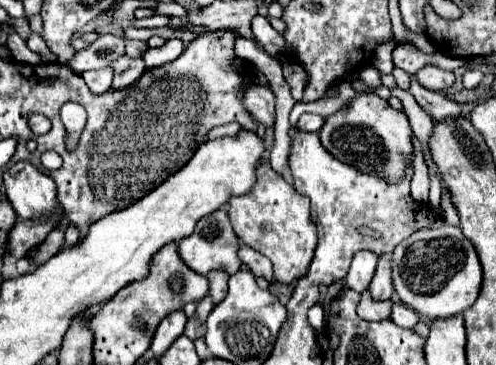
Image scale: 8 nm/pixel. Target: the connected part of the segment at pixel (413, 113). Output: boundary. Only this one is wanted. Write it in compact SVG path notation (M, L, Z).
M381 73L381 83L385 87L389 87L389 91L405 105L405 113L411 121L411 127L413 127L413 133L419 137L421 145L423 145L423 155L425 155L425 161L429 161L429 165L437 171L431 155L429 155L429 149L427 149L427 137L429 137L429 131L433 129L433 119L429 119L429 115L417 105L417 101L413 99L413 95L409 95L409 91L401 91L397 85L395 85L395 79L391 75L383 75Z

